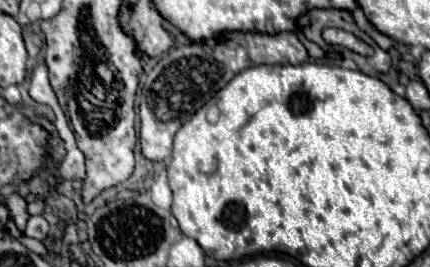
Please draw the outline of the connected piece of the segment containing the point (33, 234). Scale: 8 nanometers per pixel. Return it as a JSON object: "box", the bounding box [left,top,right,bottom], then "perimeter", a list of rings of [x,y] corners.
{"box":[25,216,49,240],"perimeter":[[[31,216],[25,228],[25,236],[35,240],[47,240],[49,238],[49,222],[43,216]]]}

